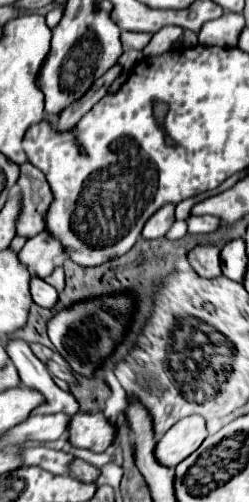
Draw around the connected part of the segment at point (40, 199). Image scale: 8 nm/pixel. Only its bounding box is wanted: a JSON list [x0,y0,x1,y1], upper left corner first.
[17,162,53,238]

